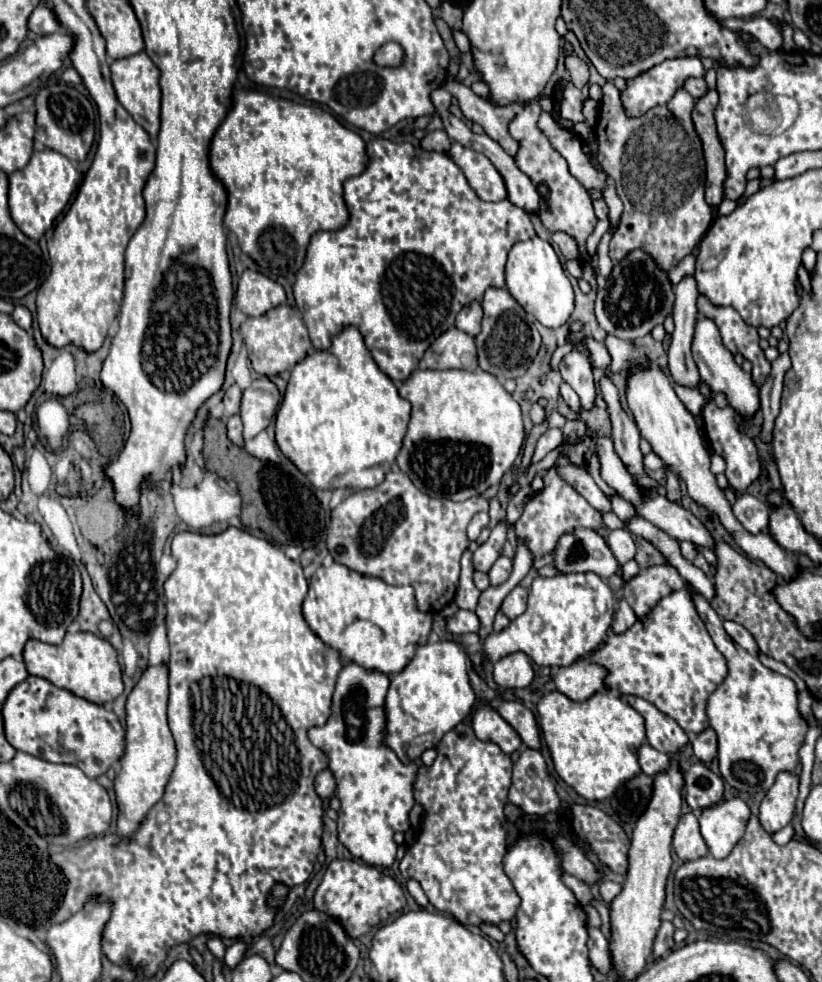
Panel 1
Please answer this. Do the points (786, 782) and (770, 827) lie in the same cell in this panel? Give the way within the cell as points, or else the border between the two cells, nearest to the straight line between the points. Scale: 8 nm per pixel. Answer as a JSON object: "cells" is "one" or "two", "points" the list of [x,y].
{"cells":"one","points":[[778,800],[780,810]]}

